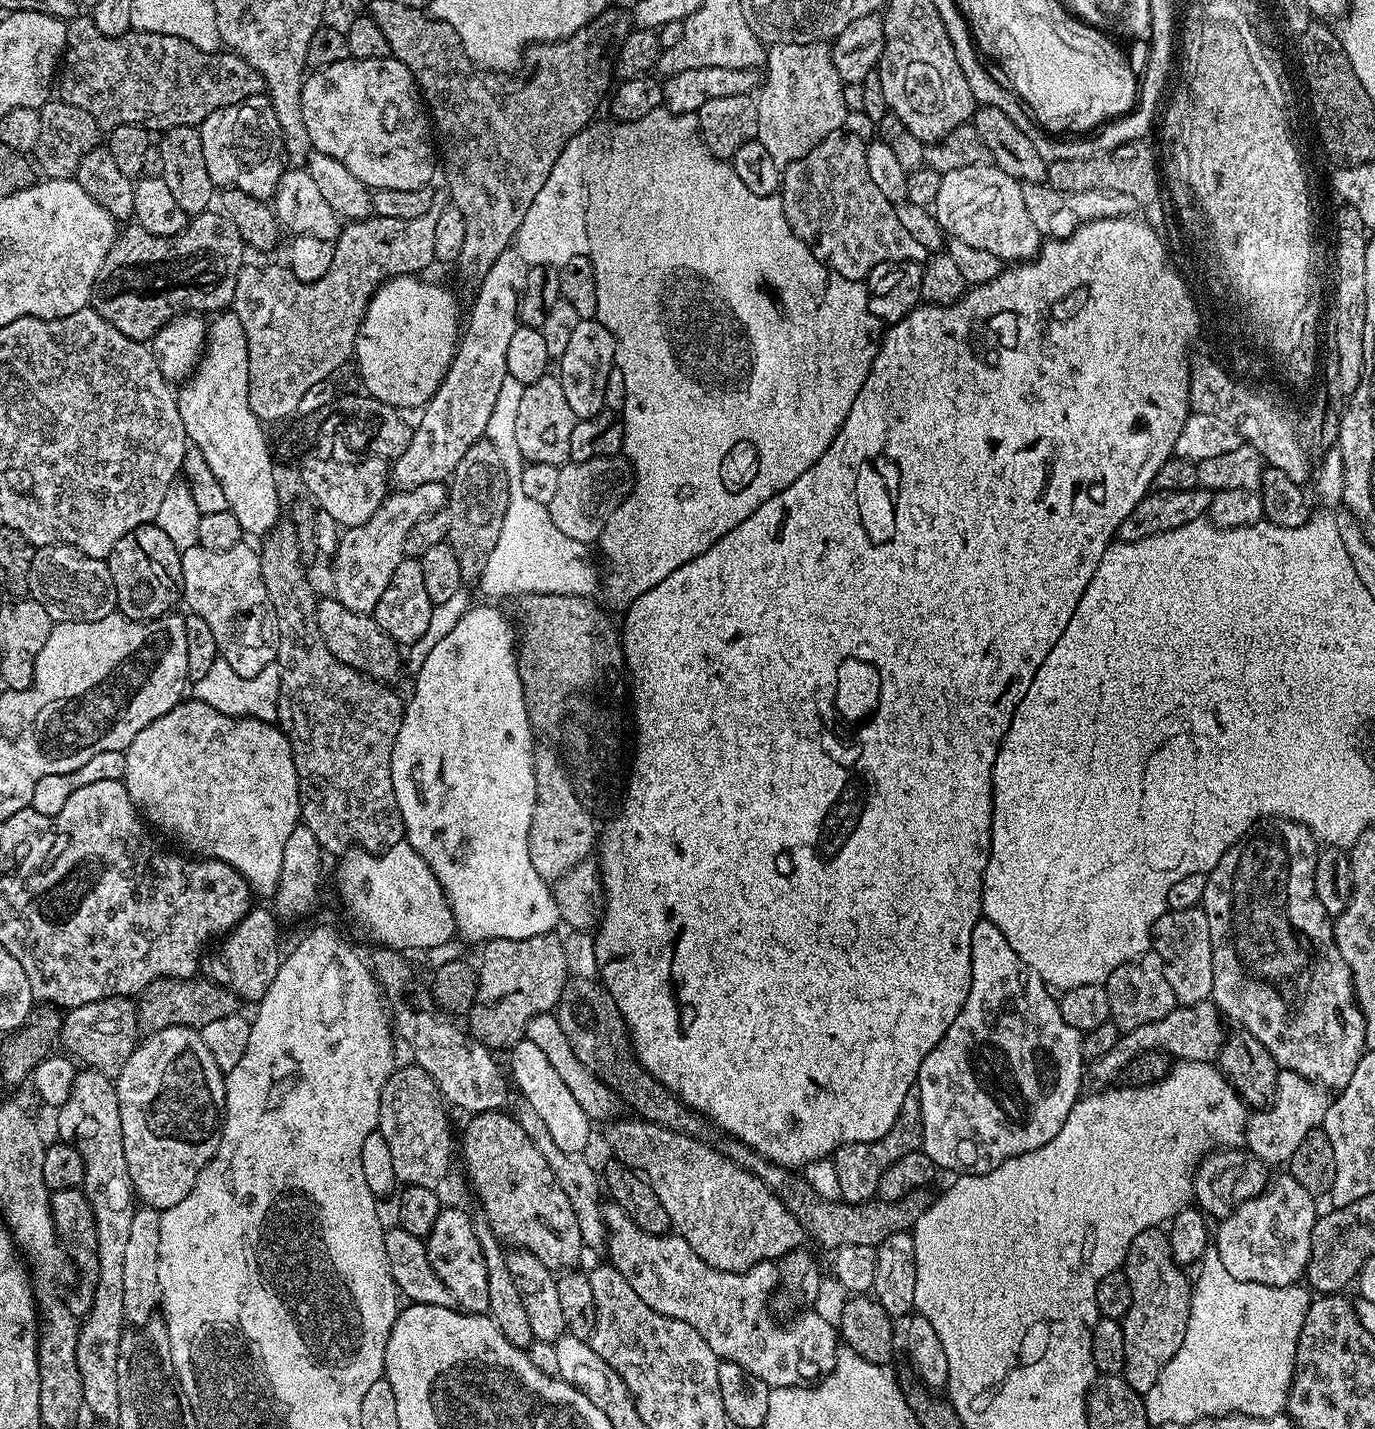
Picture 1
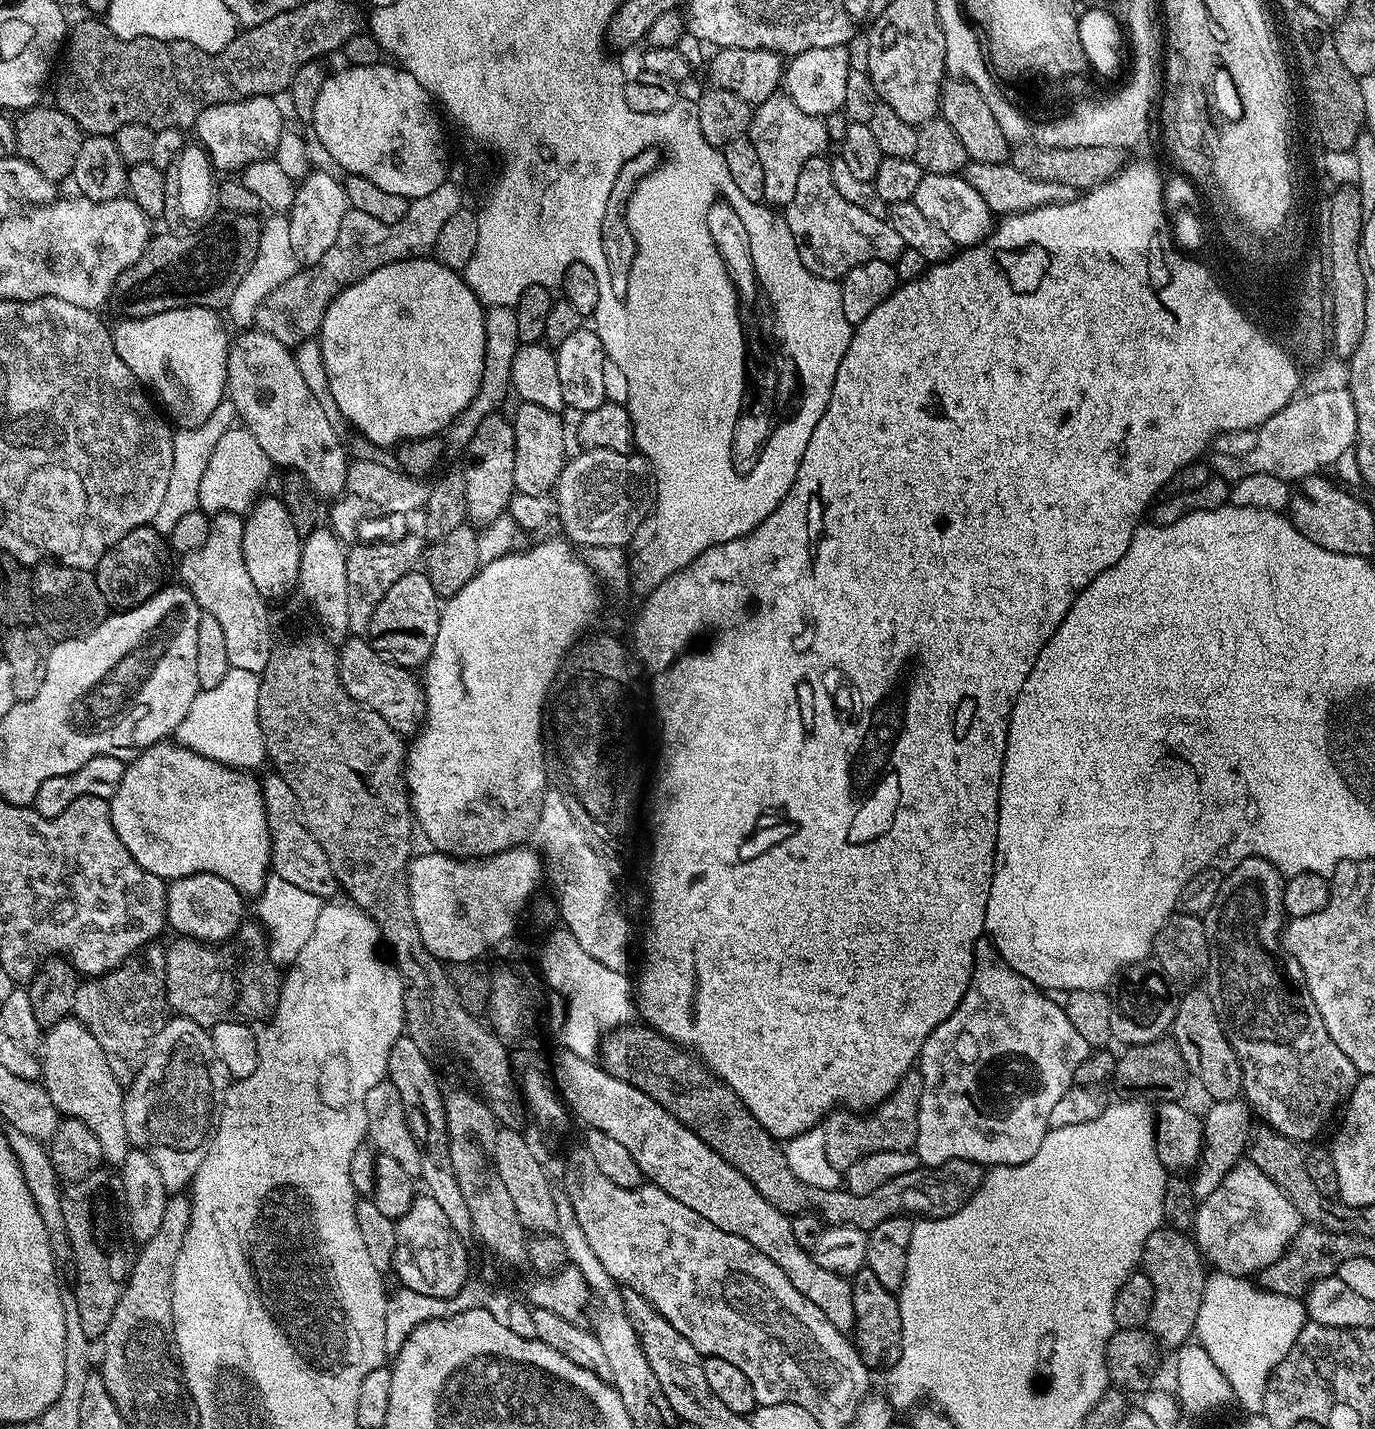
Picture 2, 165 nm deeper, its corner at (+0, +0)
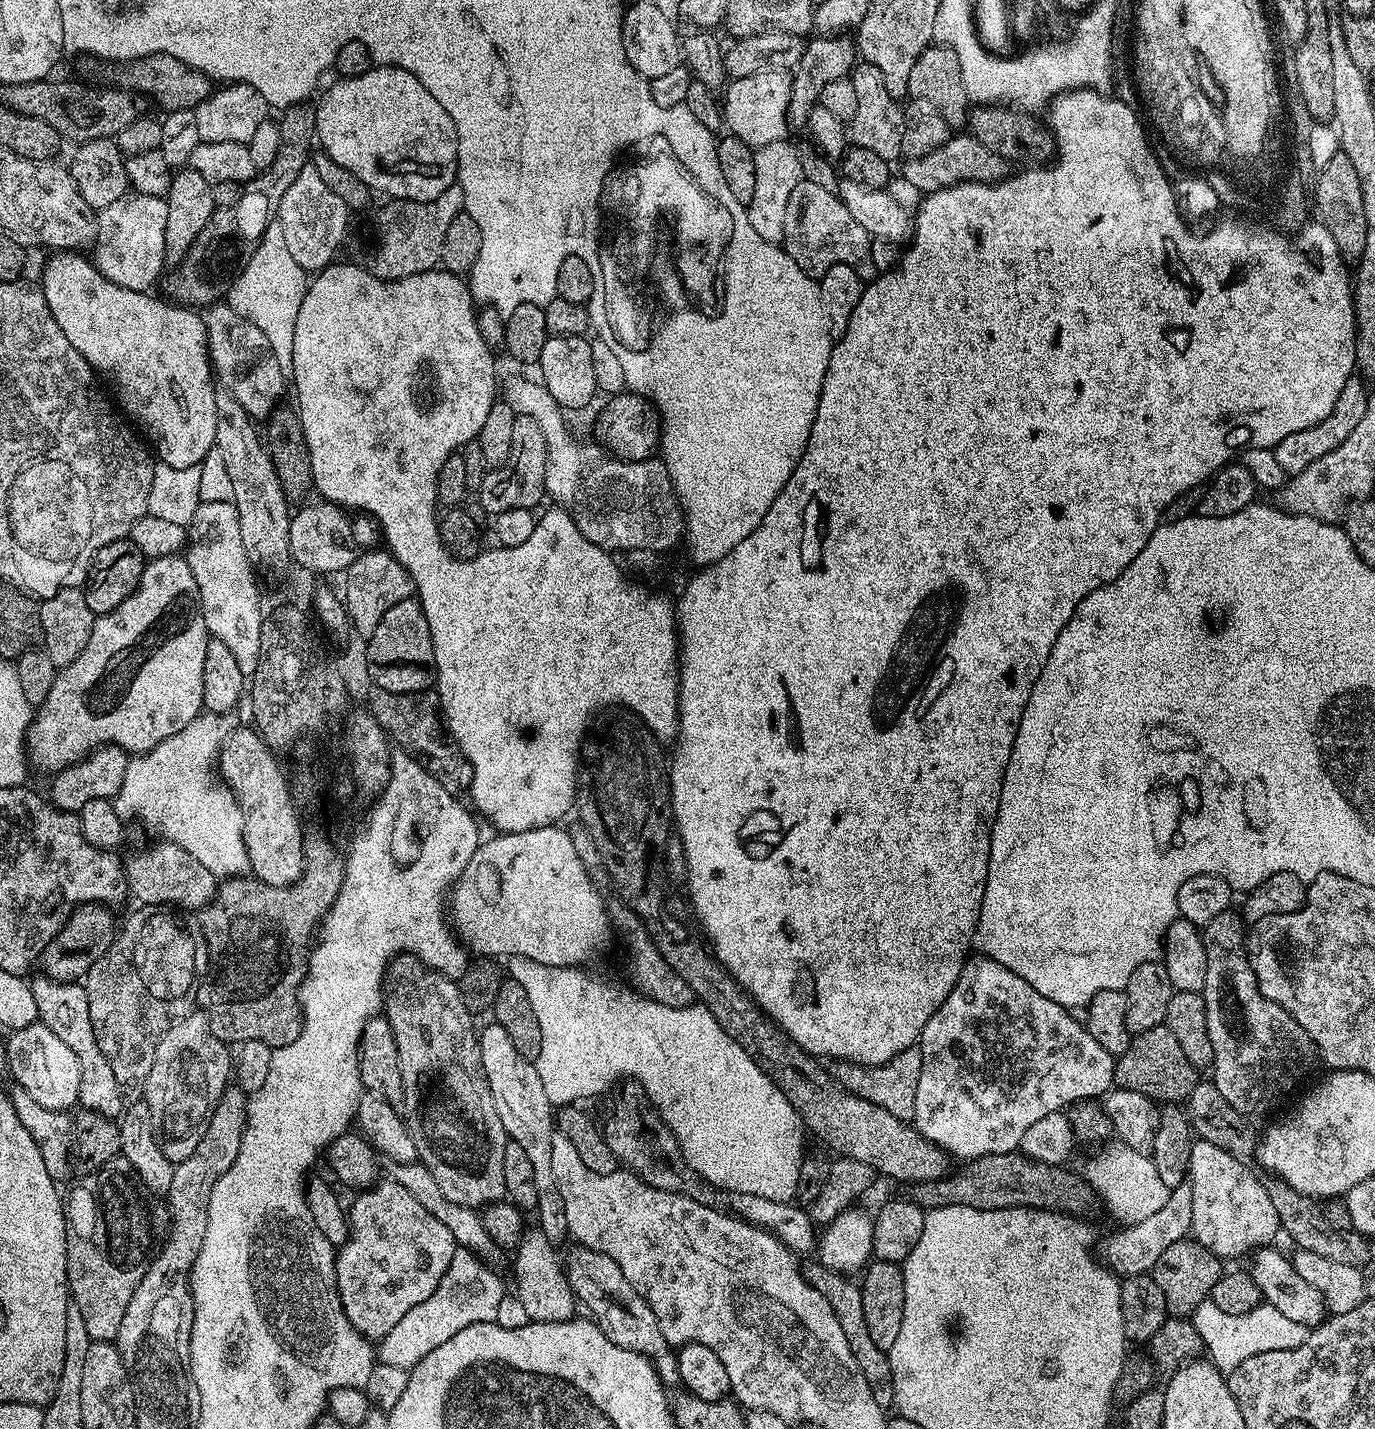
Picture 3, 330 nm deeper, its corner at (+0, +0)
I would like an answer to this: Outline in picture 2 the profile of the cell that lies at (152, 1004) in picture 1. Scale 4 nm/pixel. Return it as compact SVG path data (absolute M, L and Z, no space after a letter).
M245 923L238 933L238 938L233 939L231 943L221 943L219 946L212 942L187 938L176 938L173 941L172 945L167 945L164 957L168 1006L175 1015L184 1016L187 1020L198 1022L203 1028L210 1030L218 1022L246 1024L260 1019L263 1021L275 1012L276 1003L280 1001L282 972L268 957L268 937L259 923Z

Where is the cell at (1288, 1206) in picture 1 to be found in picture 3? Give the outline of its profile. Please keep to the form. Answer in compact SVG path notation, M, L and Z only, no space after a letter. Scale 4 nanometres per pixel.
M1197 1139L1190 1150L1186 1183L1194 1194L1194 1218L1191 1235L1221 1258L1251 1254L1273 1243L1281 1231L1278 1210L1270 1202L1268 1184L1248 1169L1245 1161L1226 1154L1218 1146Z

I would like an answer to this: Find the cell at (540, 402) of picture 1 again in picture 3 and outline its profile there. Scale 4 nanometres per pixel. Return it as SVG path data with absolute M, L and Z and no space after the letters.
M517 416L510 441L508 461L495 470L484 473L484 480L478 489L478 503L489 517L495 518L502 510L535 509L540 499L545 499L546 482L546 438L534 418Z

